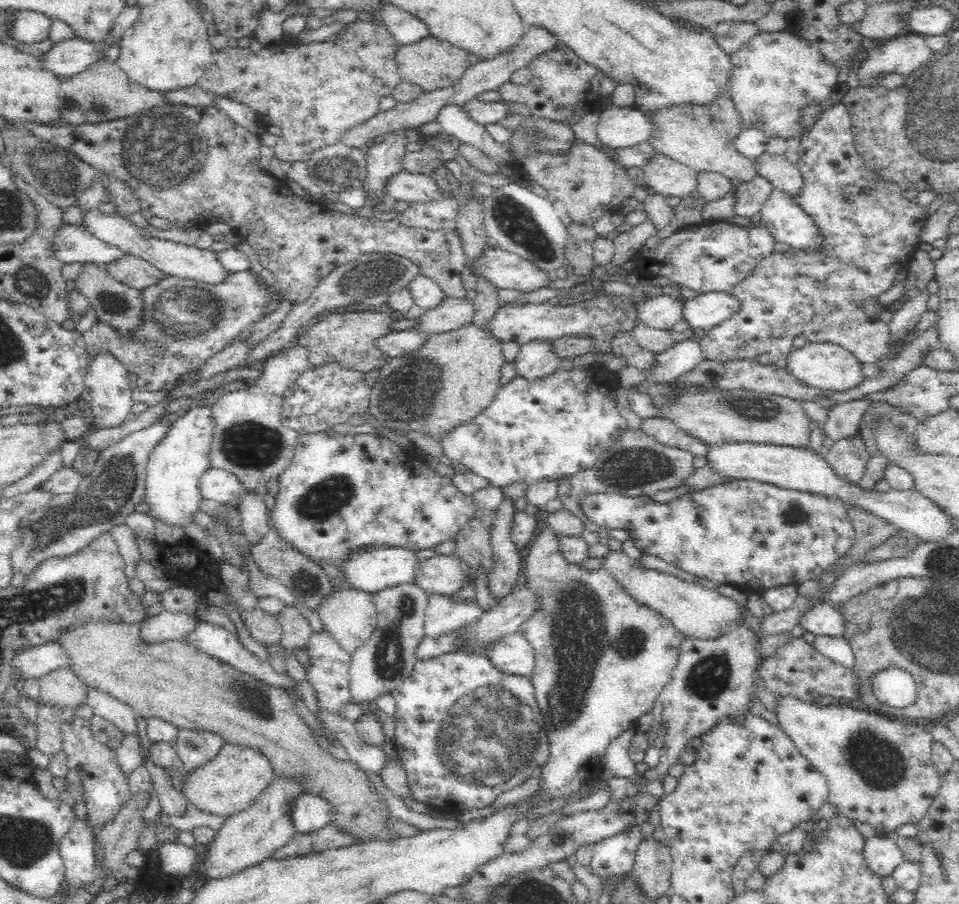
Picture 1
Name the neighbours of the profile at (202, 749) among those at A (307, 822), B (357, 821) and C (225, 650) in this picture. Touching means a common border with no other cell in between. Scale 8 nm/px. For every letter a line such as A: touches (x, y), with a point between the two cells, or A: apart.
A: apart
B: touches (206, 728)
C: apart

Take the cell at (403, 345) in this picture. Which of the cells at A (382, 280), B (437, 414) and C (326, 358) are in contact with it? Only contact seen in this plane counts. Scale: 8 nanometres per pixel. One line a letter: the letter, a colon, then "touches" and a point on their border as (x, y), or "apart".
A: apart
B: touches (412, 351)
C: touches (378, 347)

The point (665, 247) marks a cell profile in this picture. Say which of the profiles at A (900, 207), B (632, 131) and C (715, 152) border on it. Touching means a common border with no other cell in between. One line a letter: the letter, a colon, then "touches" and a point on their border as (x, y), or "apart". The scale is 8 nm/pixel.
A: touches (751, 270)
B: apart
C: apart

